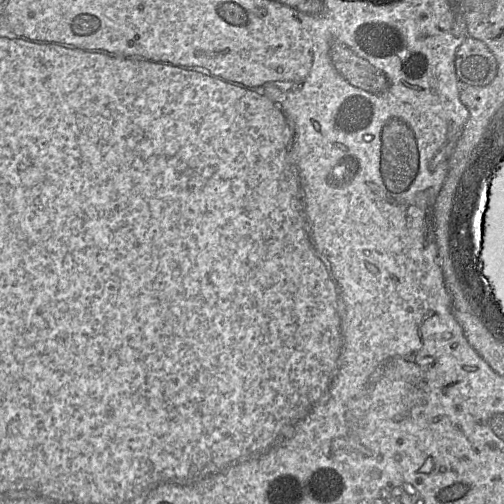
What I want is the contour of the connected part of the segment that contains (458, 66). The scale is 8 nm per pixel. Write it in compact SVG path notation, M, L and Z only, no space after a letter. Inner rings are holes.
M467 37L455 54L455 71L461 85L486 86L497 75L497 62L486 44Z

